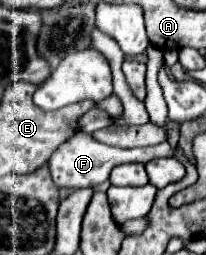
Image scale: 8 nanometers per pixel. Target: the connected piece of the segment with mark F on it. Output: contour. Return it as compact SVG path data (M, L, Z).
M76 132L68 142L64 142L52 156L50 156L50 174L52 180L62 188L90 188L96 184L102 184L108 180L110 172L114 166L118 164L126 164L126 162L142 162L146 164L148 160L154 160L158 156L172 156L174 150L170 148L168 142L160 144L160 146L152 146L152 148L114 148L114 146L106 146L102 142L98 142L96 138L92 138L92 134L86 132Z

